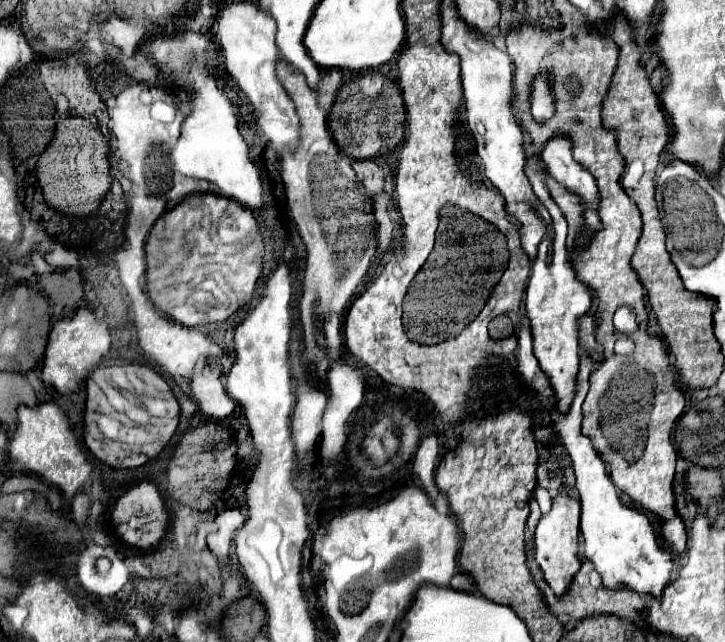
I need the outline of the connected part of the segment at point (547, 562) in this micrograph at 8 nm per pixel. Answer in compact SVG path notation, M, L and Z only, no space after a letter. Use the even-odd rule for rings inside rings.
M565 488L553 498L549 514L541 516L535 530L535 560L543 570L547 584L557 596L561 596L567 590L569 582L579 570L577 542L579 542L579 500L569 494L569 488Z

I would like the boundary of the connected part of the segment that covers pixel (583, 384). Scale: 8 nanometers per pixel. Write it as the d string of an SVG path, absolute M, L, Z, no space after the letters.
M525 314L521 320L521 328L519 328L517 370L523 376L525 384L531 388L531 392L537 396L537 400L543 408L543 414L549 414L551 430L555 432L555 436L565 446L567 454L571 456L571 462L575 468L575 478L577 478L577 490L581 496L581 536L585 542L583 554L593 562L593 566L601 574L607 588L625 584L633 592L661 598L661 592L669 584L671 574L675 570L675 552L671 550L669 544L665 546L665 542L659 542L661 540L659 530L655 530L655 524L643 512L629 510L621 504L617 488L613 486L611 478L607 476L605 462L601 460L599 452L595 450L591 438L583 436L583 432L581 432L581 420L583 420L581 404L589 390L589 376L591 376L591 372L595 372L601 366L601 362L591 356L591 352L597 350L595 316L593 314L581 316L577 320L577 328L579 328L579 372L575 378L575 398L573 398L573 404L569 406L569 410L561 412L555 406L555 392L551 388L551 382L545 376L545 372L541 372L541 366L533 354L531 328L529 328L529 318Z

